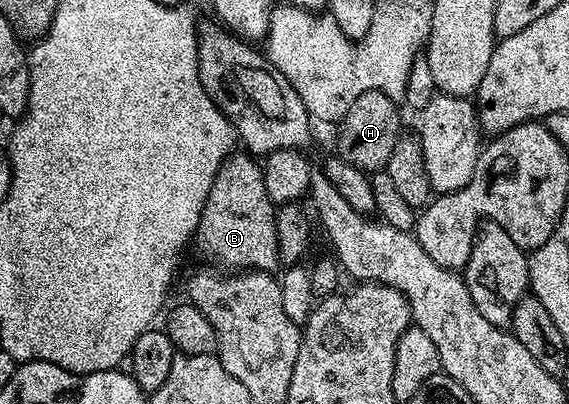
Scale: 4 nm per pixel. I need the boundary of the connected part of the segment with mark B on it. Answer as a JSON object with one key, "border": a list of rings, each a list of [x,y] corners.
{"border":[[[233,152],[231,157],[224,160],[224,166],[218,171],[214,179],[214,187],[210,189],[204,209],[200,212],[200,222],[194,234],[194,245],[197,245],[210,260],[217,261],[212,263],[225,270],[272,273],[275,265],[281,264],[276,234],[276,210],[277,206],[272,204],[270,195],[266,193],[261,162],[247,152]]]}

